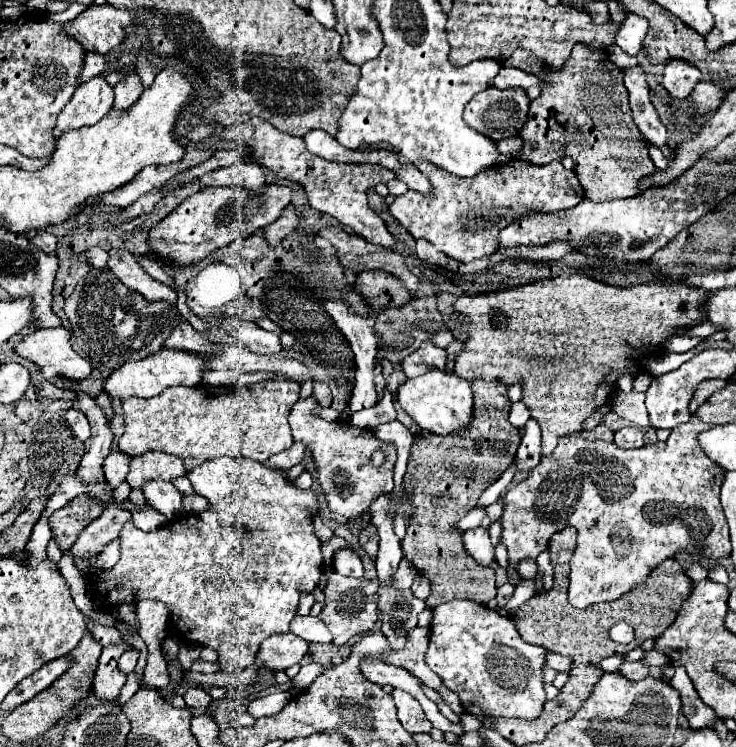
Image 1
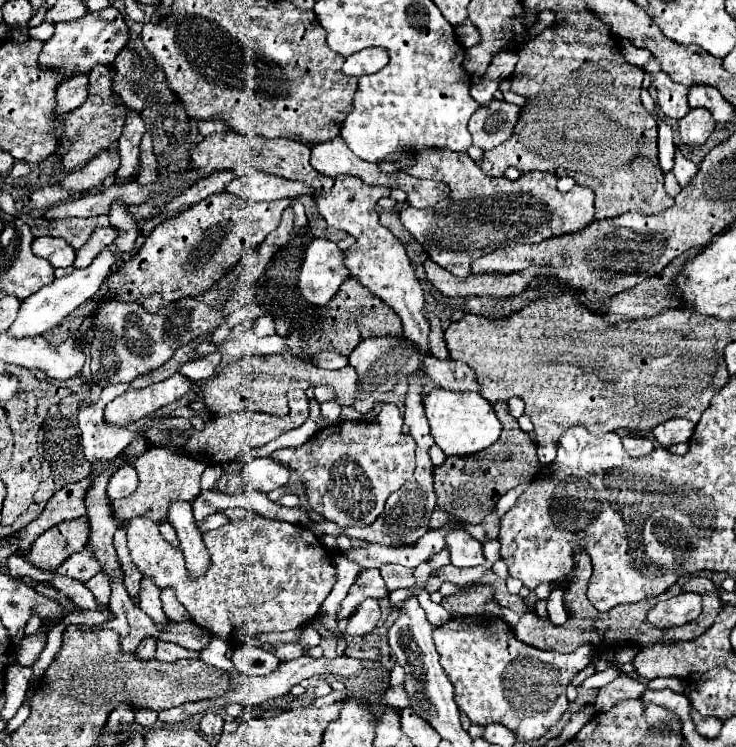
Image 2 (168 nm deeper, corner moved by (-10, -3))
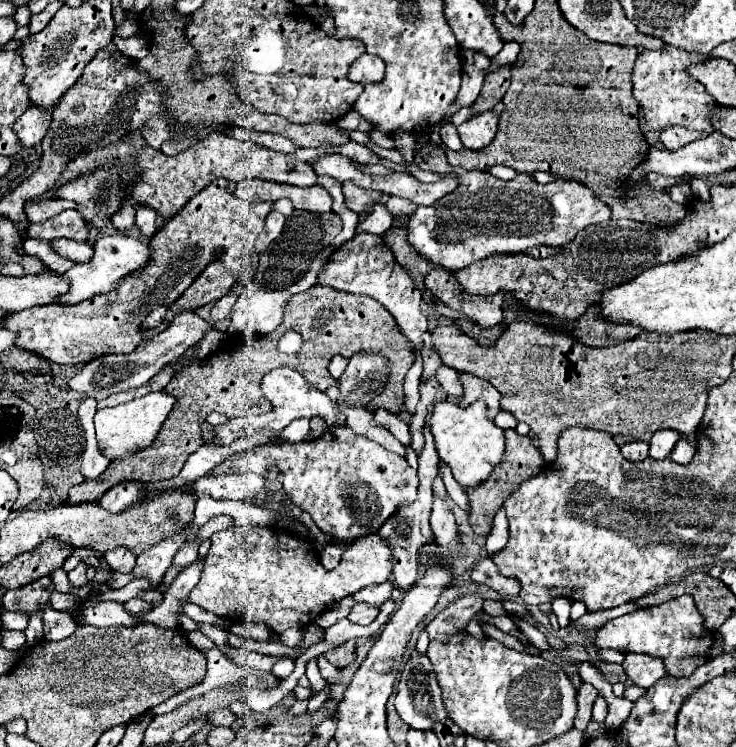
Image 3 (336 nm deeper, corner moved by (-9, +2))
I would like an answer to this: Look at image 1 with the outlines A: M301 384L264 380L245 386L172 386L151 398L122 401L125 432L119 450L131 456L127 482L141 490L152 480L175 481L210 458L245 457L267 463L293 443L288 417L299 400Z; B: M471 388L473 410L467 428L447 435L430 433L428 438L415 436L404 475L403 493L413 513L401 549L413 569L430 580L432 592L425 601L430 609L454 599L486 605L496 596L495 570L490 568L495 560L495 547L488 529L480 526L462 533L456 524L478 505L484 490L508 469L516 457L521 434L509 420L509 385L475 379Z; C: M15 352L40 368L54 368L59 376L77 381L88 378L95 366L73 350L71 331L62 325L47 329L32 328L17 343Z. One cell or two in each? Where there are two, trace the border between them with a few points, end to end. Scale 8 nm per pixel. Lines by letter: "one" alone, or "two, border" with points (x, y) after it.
A: two, border (131, 457), (151, 450), (172, 453), (181, 460), (186, 471)
B: two, border (463, 533), (461, 539), (463, 548), (478, 563), (489, 566)
C: one

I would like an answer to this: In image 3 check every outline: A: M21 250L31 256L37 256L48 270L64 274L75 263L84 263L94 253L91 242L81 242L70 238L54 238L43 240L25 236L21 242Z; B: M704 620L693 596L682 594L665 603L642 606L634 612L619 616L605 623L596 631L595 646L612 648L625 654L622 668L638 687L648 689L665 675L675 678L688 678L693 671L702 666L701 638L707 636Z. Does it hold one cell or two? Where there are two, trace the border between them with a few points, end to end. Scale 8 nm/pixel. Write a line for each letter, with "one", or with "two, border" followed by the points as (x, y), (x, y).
A: two, border (48, 241), (48, 245), (59, 255), (76, 262)
B: two, border (625, 654), (640, 652), (659, 657), (664, 663), (668, 674)

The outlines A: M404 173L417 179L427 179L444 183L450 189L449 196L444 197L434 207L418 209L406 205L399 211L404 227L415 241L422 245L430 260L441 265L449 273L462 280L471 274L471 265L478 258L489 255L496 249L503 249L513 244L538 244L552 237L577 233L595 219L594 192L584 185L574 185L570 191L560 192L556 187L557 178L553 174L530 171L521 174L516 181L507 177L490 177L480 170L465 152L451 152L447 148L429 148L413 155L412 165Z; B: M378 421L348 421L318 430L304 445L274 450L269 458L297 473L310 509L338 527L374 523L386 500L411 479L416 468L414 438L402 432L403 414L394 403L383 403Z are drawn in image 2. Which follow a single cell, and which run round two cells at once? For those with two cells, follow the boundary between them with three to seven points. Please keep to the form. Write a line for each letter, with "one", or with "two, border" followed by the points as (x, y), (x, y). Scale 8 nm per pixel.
A: one
B: one

